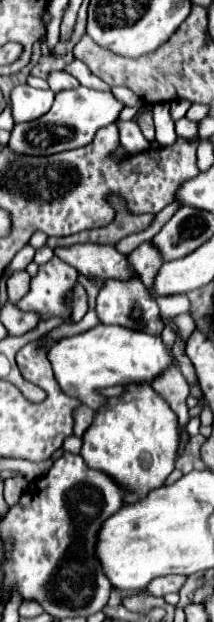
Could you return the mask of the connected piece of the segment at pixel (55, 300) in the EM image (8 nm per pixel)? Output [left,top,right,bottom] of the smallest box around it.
[16,258,78,320]

